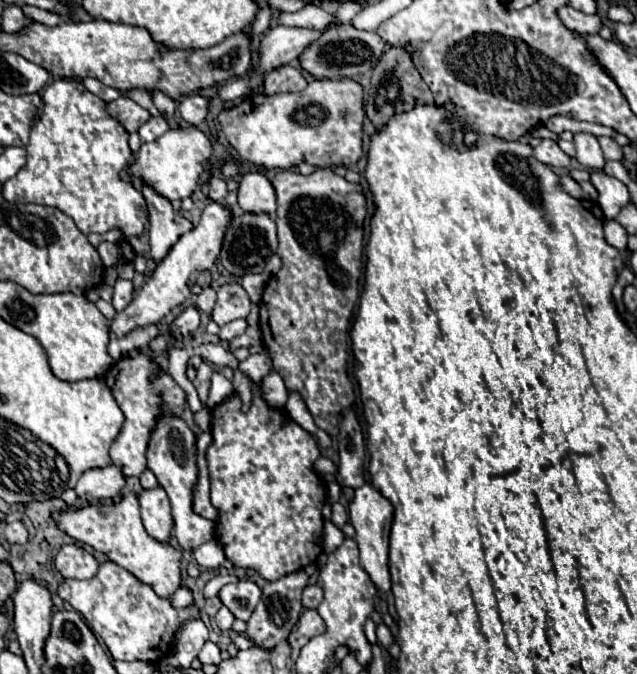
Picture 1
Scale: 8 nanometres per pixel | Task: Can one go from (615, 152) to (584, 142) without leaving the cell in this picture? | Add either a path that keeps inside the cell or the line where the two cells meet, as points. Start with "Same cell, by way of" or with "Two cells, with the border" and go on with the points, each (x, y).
Two cells, with the border (598, 138), (599, 145), (601, 146), (601, 149), (603, 150), (603, 155), (604, 157), (606, 157), (607, 161)

